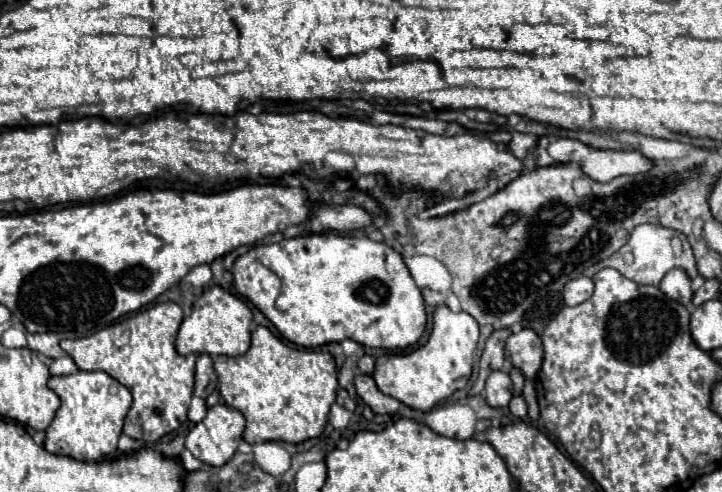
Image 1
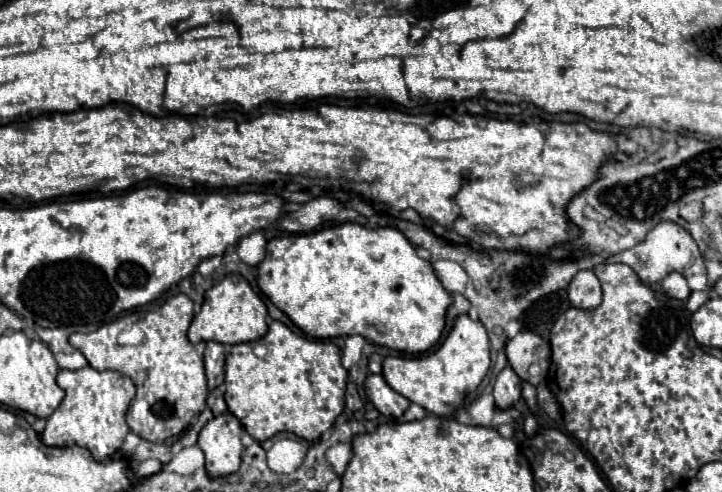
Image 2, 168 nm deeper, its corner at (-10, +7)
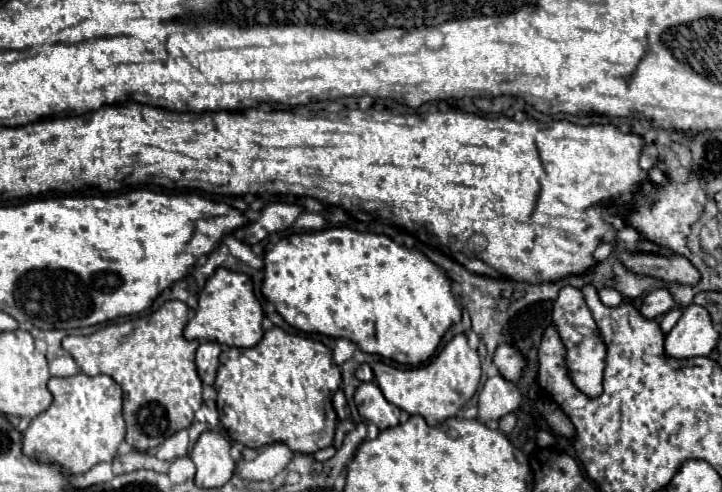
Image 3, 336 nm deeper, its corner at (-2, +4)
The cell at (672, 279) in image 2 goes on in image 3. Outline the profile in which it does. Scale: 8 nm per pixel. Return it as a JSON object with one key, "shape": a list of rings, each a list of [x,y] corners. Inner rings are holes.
{"shape":[[[657,288],[657,290],[651,290],[651,292],[645,296],[643,306],[639,308],[639,312],[641,312],[643,318],[655,320],[655,318],[659,318],[661,314],[669,312],[673,306],[675,306],[673,296],[671,296],[667,290]]]}

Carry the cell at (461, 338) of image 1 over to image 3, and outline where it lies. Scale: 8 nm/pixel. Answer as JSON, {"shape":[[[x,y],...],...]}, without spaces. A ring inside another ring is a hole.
{"shape":[[[457,334],[431,364],[419,368],[395,368],[377,362],[373,366],[373,374],[383,396],[391,404],[409,414],[423,416],[429,426],[439,426],[443,420],[455,416],[457,410],[477,392],[481,378],[481,362],[477,350],[469,348],[465,334]]]}

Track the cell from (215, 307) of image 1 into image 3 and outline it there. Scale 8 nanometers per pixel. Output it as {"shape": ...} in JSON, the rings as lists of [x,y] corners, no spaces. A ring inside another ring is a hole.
{"shape":[[[217,268],[199,294],[199,308],[185,326],[187,340],[211,340],[237,348],[251,348],[263,338],[263,308],[253,292],[253,282],[243,272]]]}

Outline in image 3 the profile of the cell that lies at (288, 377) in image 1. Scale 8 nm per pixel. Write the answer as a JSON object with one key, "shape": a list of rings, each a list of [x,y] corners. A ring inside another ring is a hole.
{"shape":[[[271,328],[265,332],[263,340],[253,348],[229,348],[219,356],[219,372],[213,382],[217,390],[217,410],[219,420],[227,434],[249,448],[261,448],[271,442],[283,442],[293,452],[313,454],[321,448],[333,444],[337,416],[331,408],[331,396],[341,386],[341,370],[331,358],[331,350],[317,340],[289,334],[281,328]]]}

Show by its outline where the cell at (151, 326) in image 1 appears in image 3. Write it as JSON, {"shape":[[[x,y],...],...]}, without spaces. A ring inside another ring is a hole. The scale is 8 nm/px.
{"shape":[[[169,300],[157,312],[143,318],[103,326],[91,336],[63,338],[63,348],[75,358],[83,374],[107,374],[123,388],[123,418],[127,422],[125,442],[135,450],[153,450],[175,432],[189,428],[195,412],[203,404],[203,384],[195,368],[195,350],[199,342],[183,338],[187,320],[189,306],[181,300]]]}

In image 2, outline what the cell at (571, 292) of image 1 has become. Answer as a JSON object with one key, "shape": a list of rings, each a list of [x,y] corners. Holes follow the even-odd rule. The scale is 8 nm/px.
{"shape":[[[591,269],[579,271],[571,279],[567,293],[569,303],[579,309],[595,309],[601,303],[601,283]]]}

